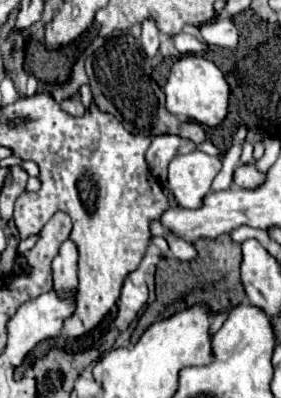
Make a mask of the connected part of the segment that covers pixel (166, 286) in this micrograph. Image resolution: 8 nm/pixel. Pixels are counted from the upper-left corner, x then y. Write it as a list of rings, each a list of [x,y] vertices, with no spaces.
[[[223,234],[219,238],[205,238],[197,240],[195,248],[199,252],[197,260],[193,262],[179,262],[179,260],[165,260],[161,268],[157,270],[157,300],[145,308],[141,314],[137,328],[131,336],[131,342],[135,344],[147,326],[153,322],[173,316],[175,312],[189,308],[193,304],[209,304],[213,312],[229,310],[231,306],[237,306],[245,300],[245,292],[239,280],[239,264],[241,264],[241,246],[229,238],[229,234]]]

